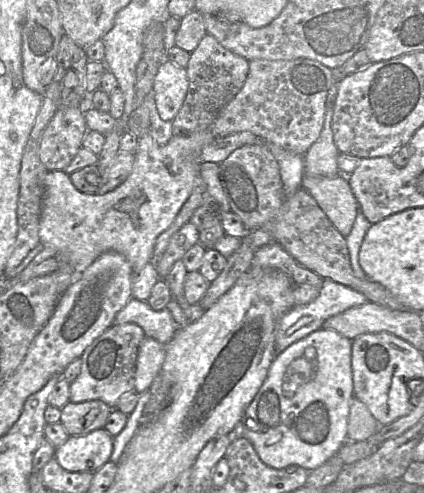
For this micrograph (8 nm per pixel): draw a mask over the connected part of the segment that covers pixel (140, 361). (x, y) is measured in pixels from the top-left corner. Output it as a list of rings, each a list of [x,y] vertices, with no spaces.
[[[145,336],[142,340],[135,368],[135,391],[147,391],[154,380],[161,374],[166,357],[165,345],[159,341]]]

